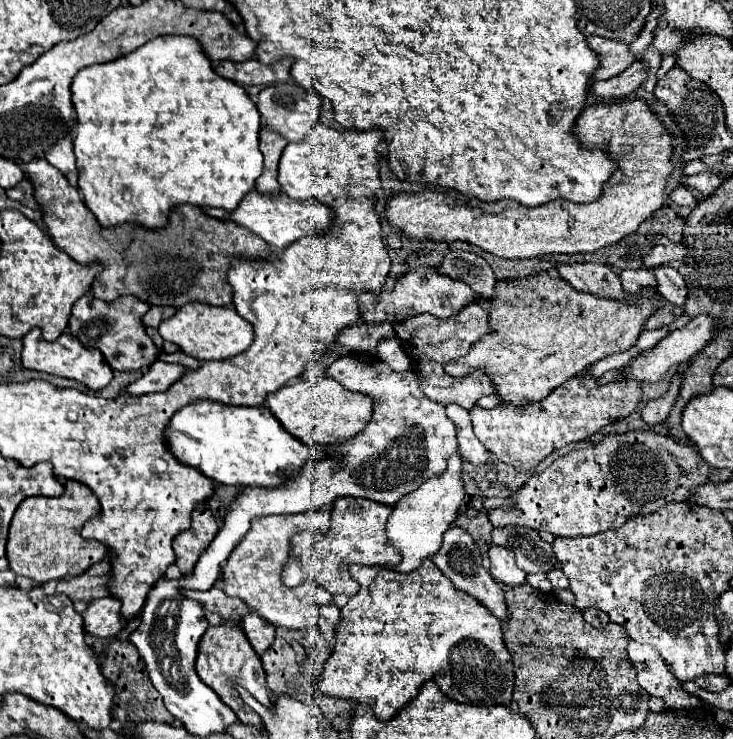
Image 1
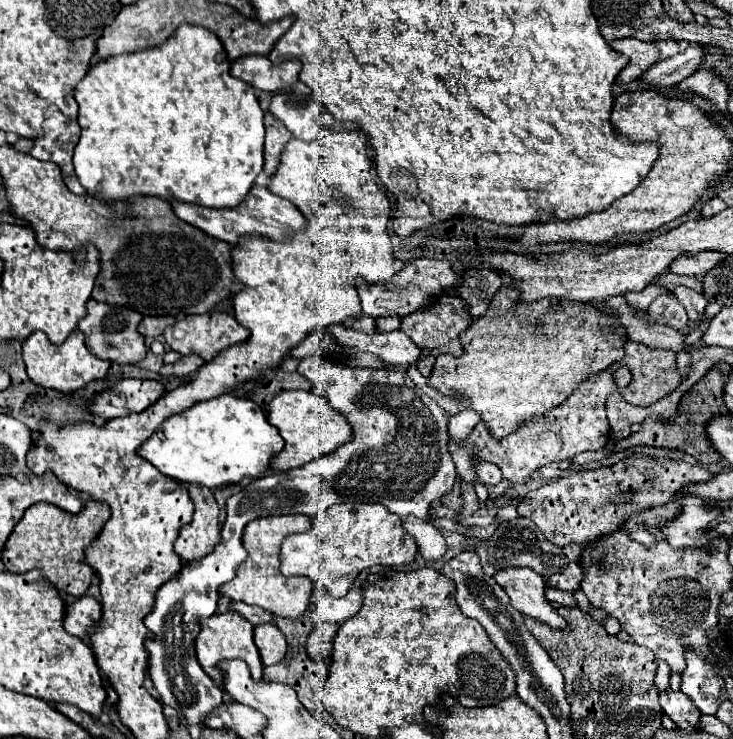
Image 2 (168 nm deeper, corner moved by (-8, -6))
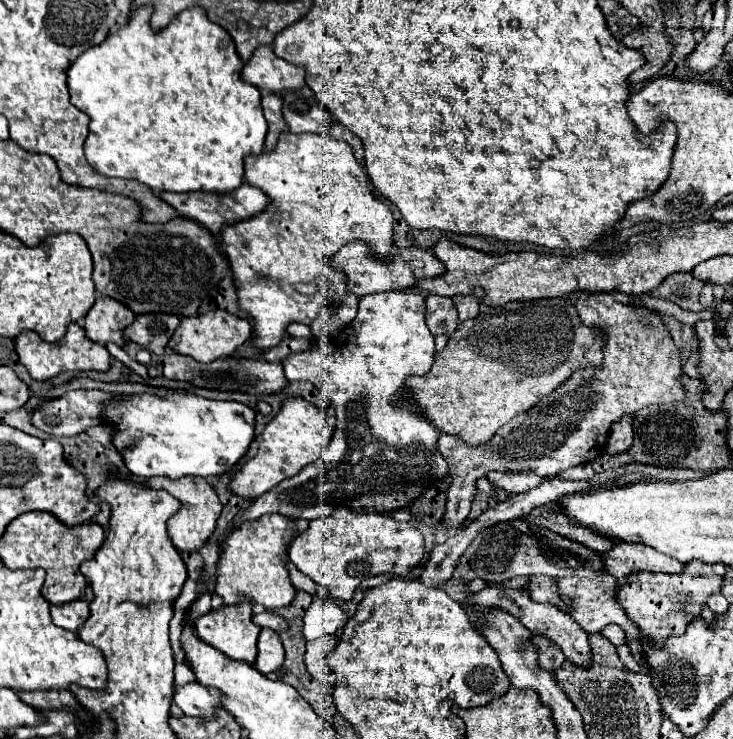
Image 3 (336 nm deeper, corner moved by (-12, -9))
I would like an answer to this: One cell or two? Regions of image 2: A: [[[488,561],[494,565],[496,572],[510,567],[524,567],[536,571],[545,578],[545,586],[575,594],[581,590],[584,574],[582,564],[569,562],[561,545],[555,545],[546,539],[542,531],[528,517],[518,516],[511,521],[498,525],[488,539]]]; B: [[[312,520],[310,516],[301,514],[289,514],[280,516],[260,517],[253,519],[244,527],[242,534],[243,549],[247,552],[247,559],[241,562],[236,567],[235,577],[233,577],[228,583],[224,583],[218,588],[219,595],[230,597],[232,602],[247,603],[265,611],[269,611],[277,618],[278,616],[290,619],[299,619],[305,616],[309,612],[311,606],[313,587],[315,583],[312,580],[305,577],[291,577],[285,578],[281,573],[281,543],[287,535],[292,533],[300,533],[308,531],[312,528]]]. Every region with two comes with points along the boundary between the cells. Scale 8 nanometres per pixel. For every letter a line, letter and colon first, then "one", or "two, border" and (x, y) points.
A: two, border (569, 562), (559, 572), (544, 577)
B: one

